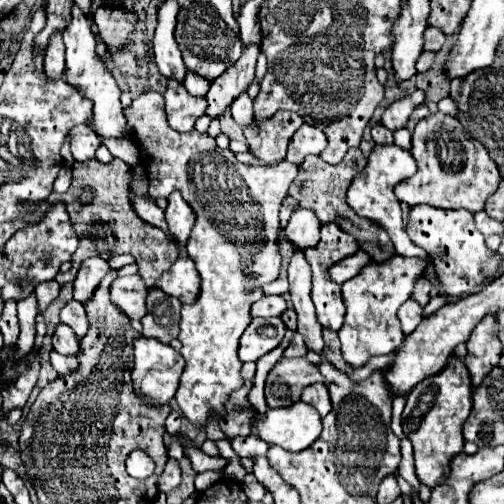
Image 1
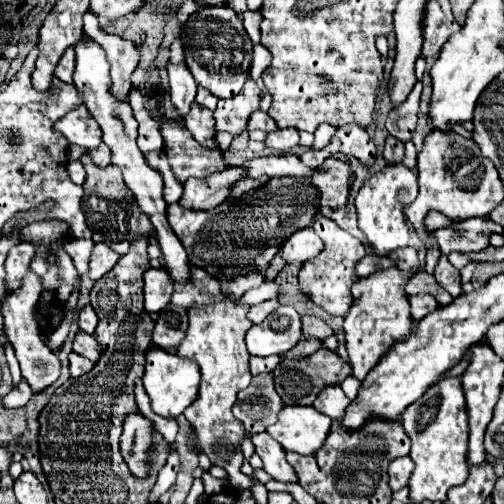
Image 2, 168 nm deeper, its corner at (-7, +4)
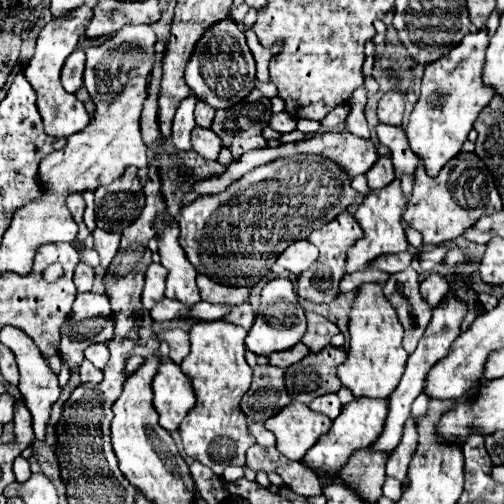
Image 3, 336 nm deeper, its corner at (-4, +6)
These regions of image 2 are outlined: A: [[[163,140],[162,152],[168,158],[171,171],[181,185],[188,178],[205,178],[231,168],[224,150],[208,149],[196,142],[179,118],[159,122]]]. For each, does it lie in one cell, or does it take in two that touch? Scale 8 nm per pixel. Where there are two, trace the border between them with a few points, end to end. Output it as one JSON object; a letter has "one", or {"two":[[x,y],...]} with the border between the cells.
{"A":"one"}

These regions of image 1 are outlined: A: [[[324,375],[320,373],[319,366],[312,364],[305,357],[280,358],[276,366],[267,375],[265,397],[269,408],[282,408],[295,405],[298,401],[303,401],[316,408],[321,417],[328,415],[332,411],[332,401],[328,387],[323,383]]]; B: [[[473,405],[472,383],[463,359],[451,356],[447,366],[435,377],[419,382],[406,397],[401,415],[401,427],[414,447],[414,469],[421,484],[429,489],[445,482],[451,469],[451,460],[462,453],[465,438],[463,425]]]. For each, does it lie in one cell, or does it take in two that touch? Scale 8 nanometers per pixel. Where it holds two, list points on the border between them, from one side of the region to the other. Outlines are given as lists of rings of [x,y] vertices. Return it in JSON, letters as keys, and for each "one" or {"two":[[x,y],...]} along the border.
{"A":{"two":[[322,383],[317,381],[308,385],[300,395],[301,400]]},"B":"one"}

